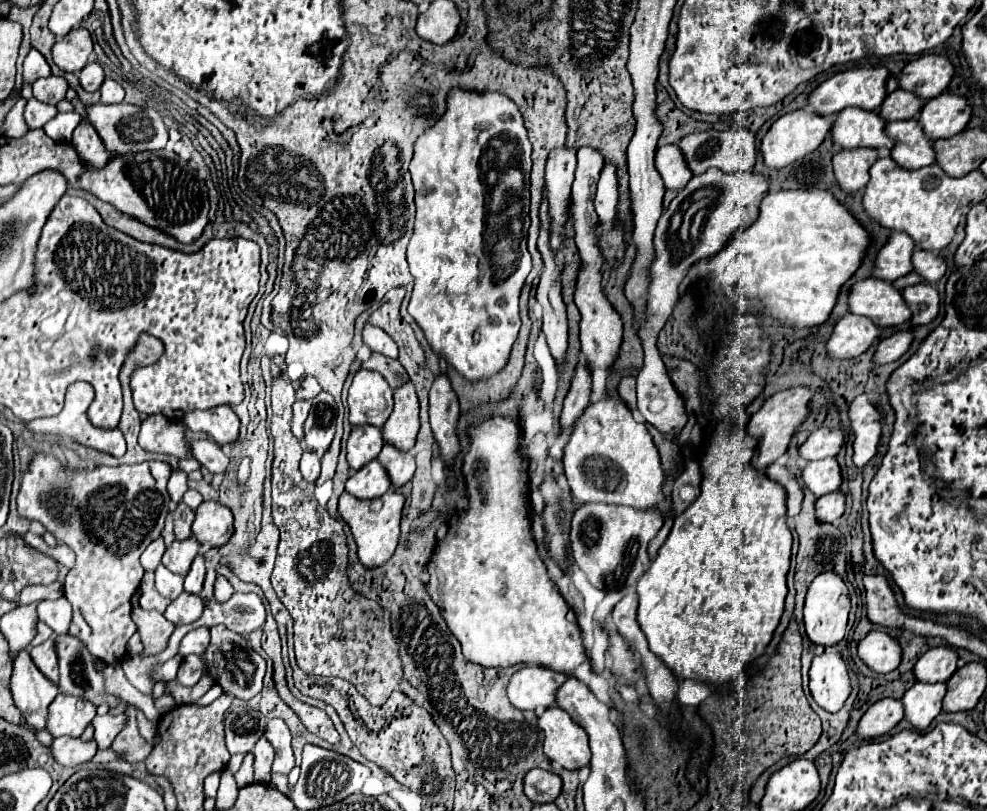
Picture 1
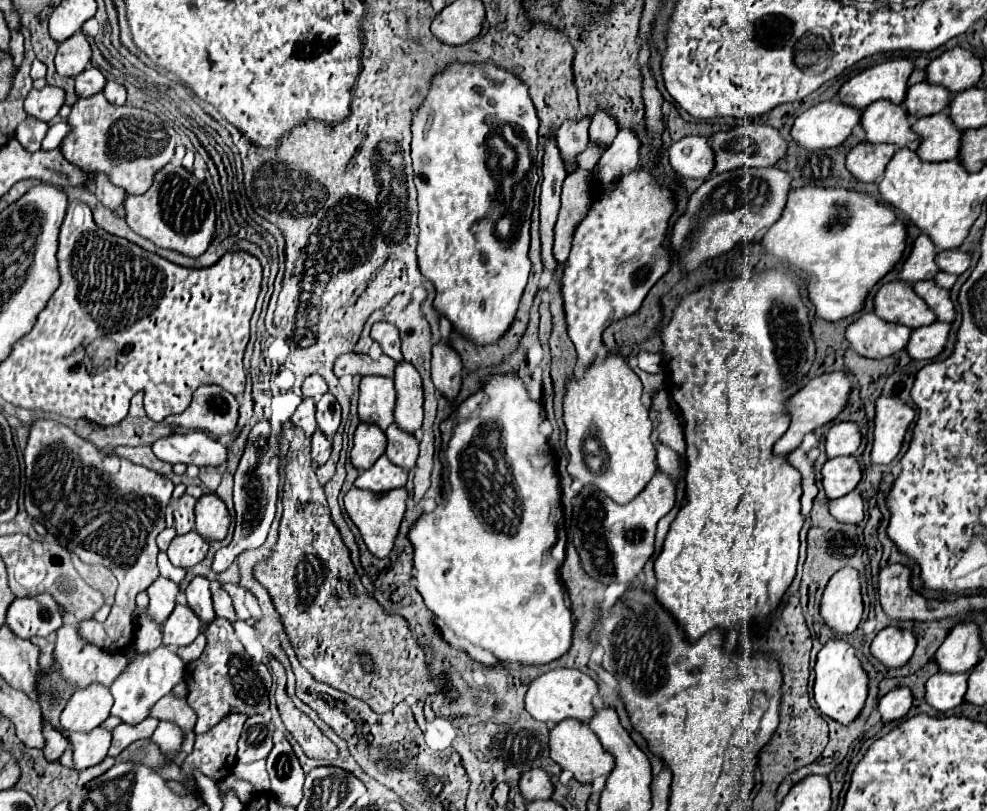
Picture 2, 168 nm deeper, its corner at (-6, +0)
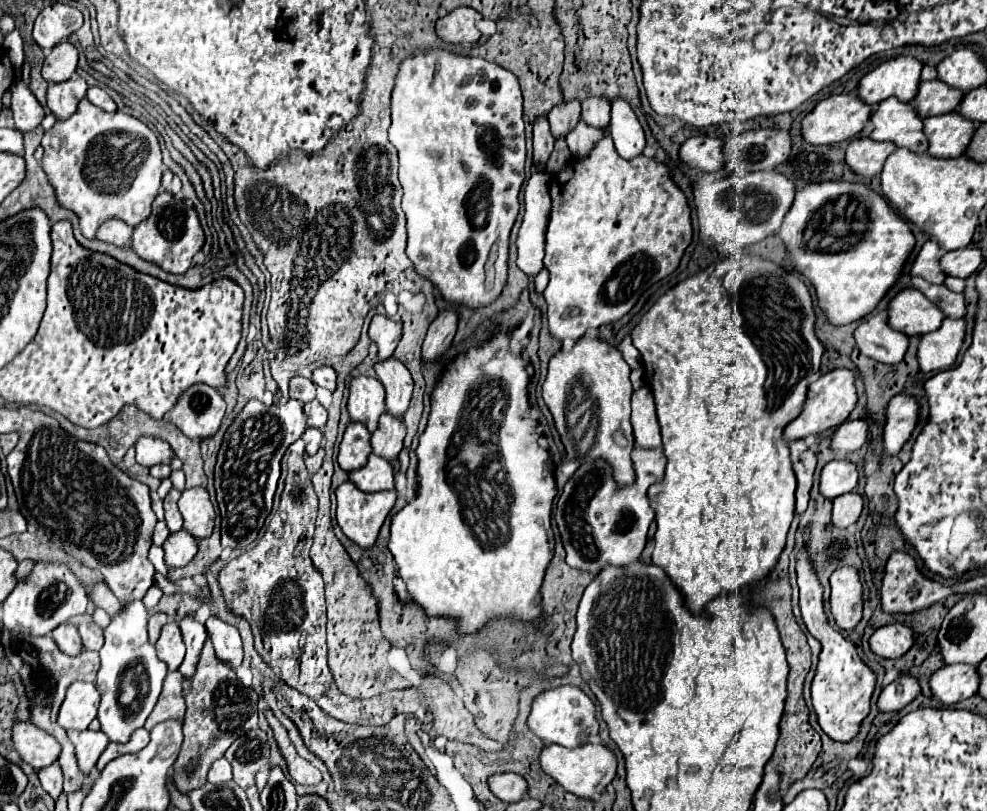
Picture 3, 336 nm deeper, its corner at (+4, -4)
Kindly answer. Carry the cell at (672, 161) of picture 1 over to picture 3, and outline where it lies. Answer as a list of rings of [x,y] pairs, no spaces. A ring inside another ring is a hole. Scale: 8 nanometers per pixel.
[[[708,136],[688,138],[680,150],[680,160],[700,172],[716,172],[722,168],[722,140],[714,140]]]

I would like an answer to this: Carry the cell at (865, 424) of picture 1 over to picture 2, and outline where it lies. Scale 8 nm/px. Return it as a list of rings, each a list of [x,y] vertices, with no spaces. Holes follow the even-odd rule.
[[[882,396],[876,402],[876,428],[874,428],[874,448],[872,462],[890,464],[904,442],[904,434],[910,428],[916,412],[910,404],[896,396]]]

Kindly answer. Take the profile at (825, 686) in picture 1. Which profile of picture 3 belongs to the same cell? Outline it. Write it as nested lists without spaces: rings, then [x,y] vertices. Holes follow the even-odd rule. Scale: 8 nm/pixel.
[[[800,552],[798,554],[798,586],[800,586],[800,610],[802,610],[802,618],[804,624],[808,628],[808,632],[822,644],[820,656],[818,656],[818,668],[812,680],[812,706],[818,714],[818,724],[820,728],[836,742],[848,742],[852,740],[861,723],[866,718],[866,714],[870,712],[870,696],[874,692],[874,684],[876,684],[876,676],[874,672],[858,658],[856,648],[844,640],[844,636],[834,630],[824,614],[824,606],[822,606],[822,586],[810,566],[808,554]]]

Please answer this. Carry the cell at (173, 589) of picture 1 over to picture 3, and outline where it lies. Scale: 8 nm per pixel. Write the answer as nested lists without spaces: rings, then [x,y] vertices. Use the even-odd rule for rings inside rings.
[[[152,546],[148,560],[152,562],[152,566],[156,568],[156,572],[160,572],[162,576],[168,576],[168,566],[164,566],[164,552],[160,546]]]

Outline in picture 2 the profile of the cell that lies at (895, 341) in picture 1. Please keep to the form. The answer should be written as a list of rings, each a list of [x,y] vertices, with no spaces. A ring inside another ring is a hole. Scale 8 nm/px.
[[[934,322],[930,326],[922,326],[922,328],[912,330],[910,342],[906,346],[908,354],[914,360],[936,358],[946,348],[950,328],[952,328],[952,324],[948,324],[948,322]]]

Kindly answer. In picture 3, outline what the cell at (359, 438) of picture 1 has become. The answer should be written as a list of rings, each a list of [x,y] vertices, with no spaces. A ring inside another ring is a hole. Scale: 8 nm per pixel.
[[[360,422],[348,424],[344,438],[340,442],[340,452],[338,452],[338,464],[342,470],[354,472],[368,462],[368,456],[372,454],[370,436],[372,434],[368,432],[368,428],[362,426]]]

